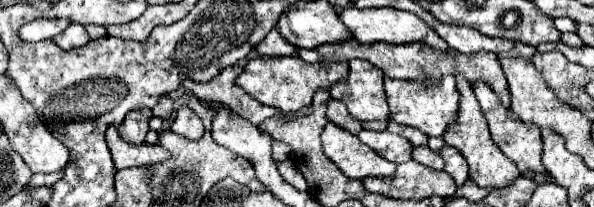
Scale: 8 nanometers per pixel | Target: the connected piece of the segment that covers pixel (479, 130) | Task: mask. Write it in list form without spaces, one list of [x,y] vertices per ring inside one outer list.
[[[456,76],[456,86],[460,90],[460,116],[456,120],[456,126],[450,128],[446,134],[444,134],[444,140],[448,146],[454,146],[462,152],[462,156],[466,158],[468,166],[470,166],[470,178],[480,184],[480,188],[506,188],[510,184],[514,184],[518,178],[520,178],[520,172],[516,168],[516,164],[512,164],[512,160],[508,160],[500,148],[496,148],[496,144],[492,142],[490,138],[490,132],[488,132],[488,124],[484,120],[484,114],[478,106],[478,100],[472,92],[472,86],[468,84],[468,80],[464,80],[464,76]]]

